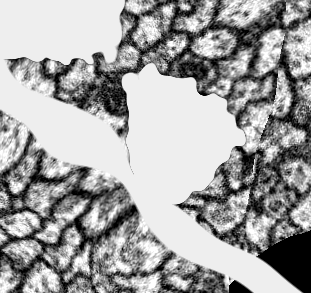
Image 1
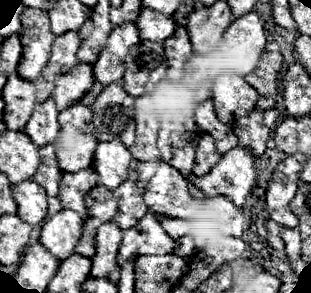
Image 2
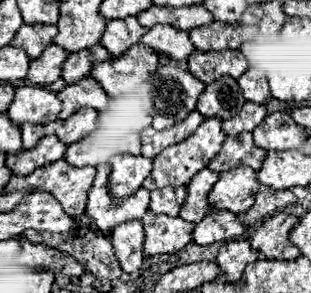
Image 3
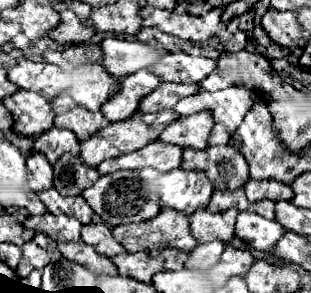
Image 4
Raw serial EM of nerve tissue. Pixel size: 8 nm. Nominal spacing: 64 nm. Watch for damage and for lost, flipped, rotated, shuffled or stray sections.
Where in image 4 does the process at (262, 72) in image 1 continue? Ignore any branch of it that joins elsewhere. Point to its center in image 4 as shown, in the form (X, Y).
(31, 112)

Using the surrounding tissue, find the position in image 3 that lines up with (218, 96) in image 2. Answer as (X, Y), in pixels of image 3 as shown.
(229, 181)

